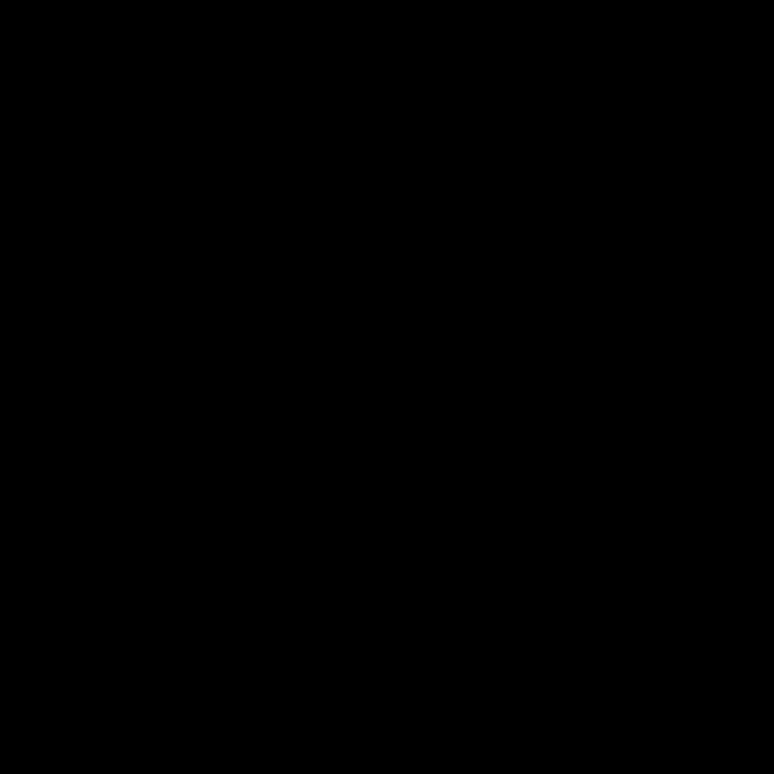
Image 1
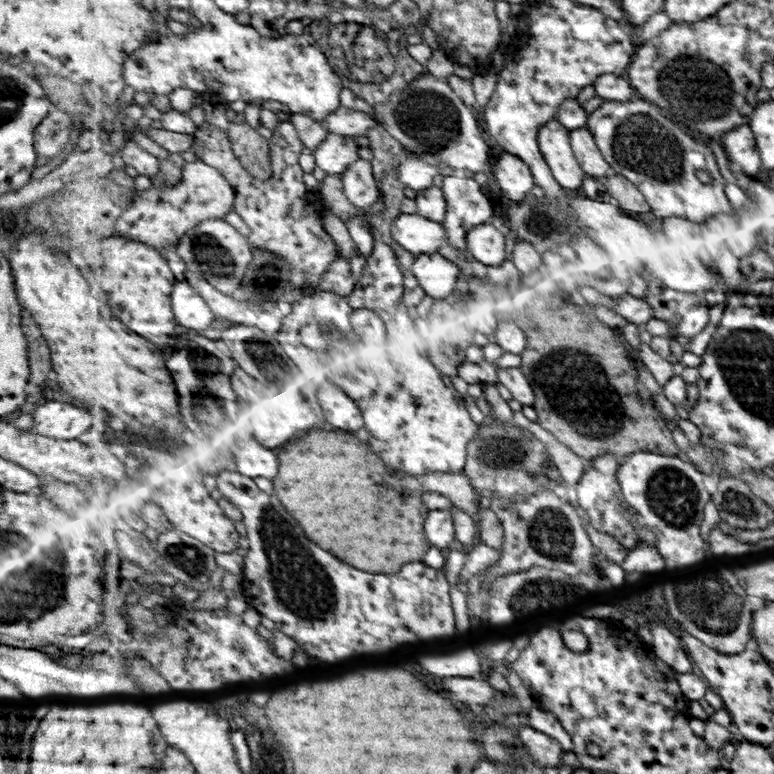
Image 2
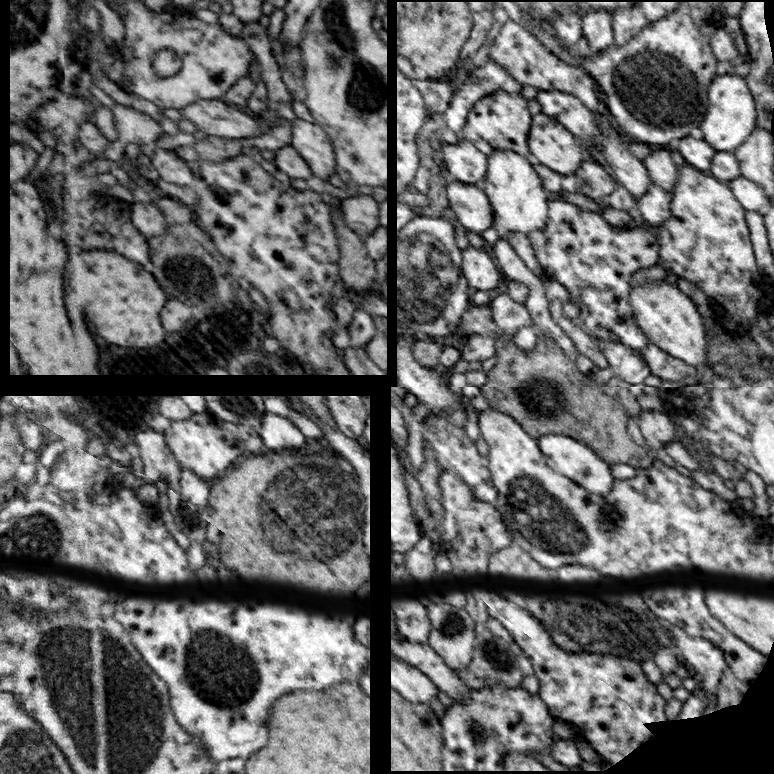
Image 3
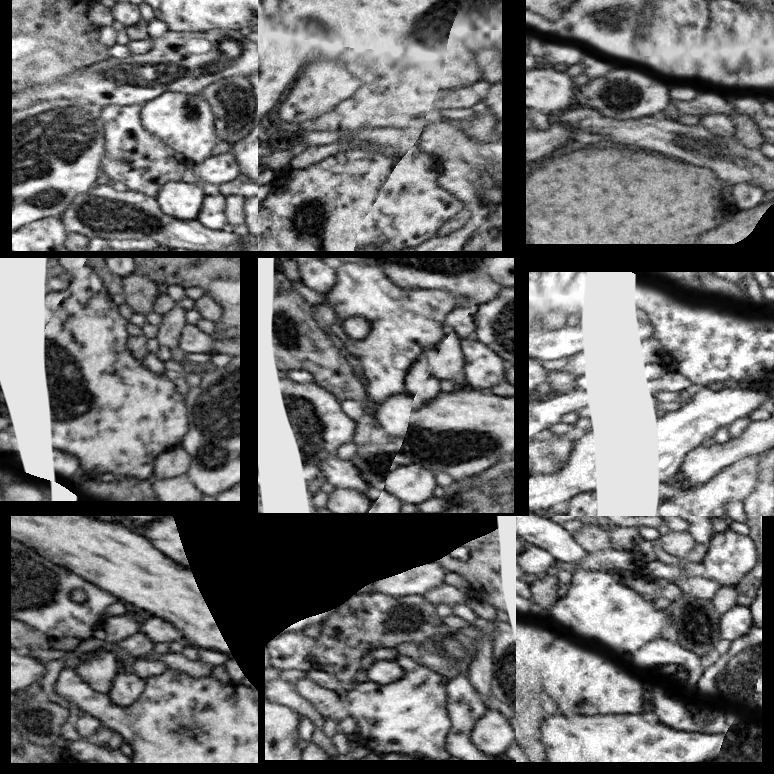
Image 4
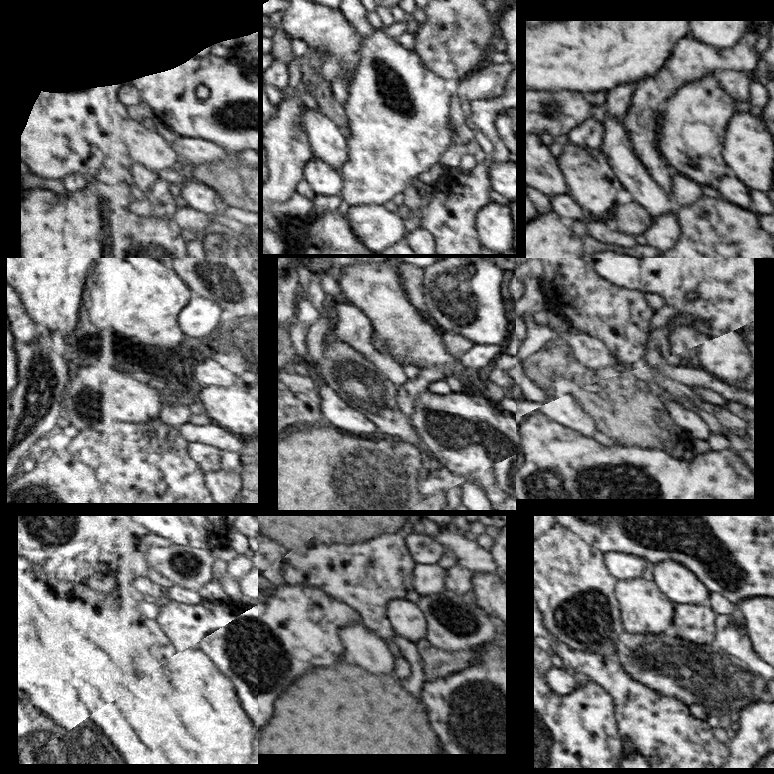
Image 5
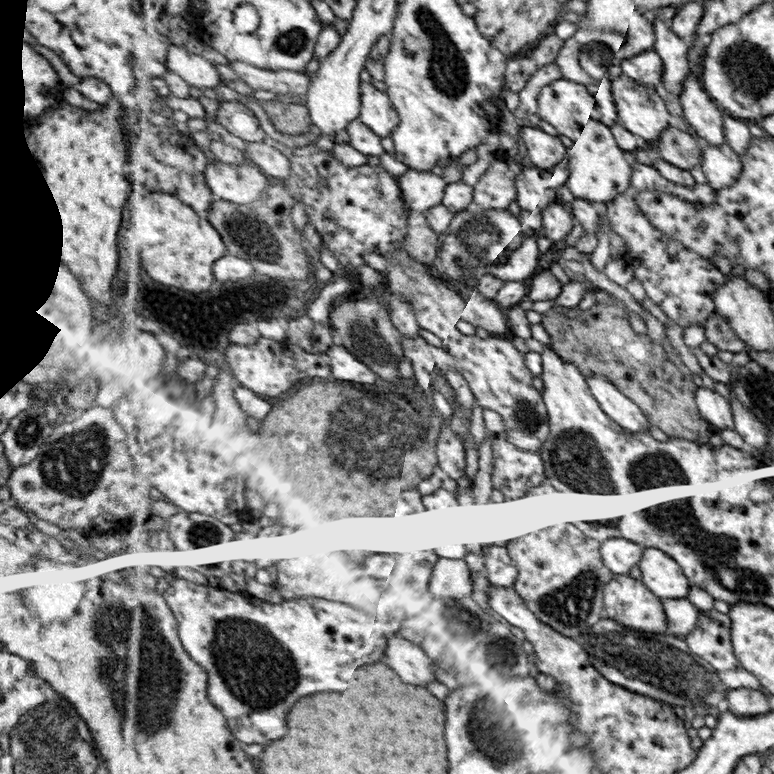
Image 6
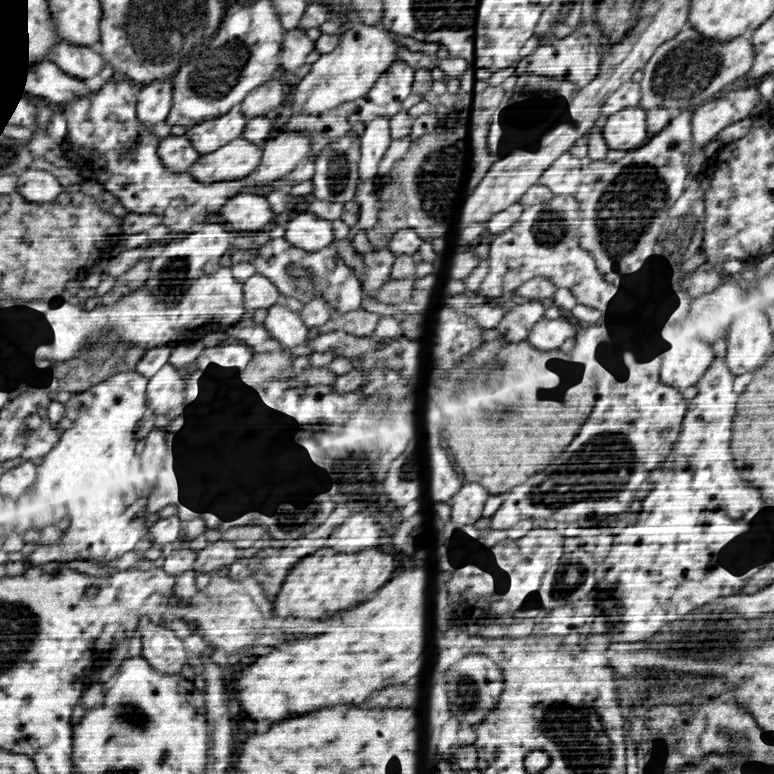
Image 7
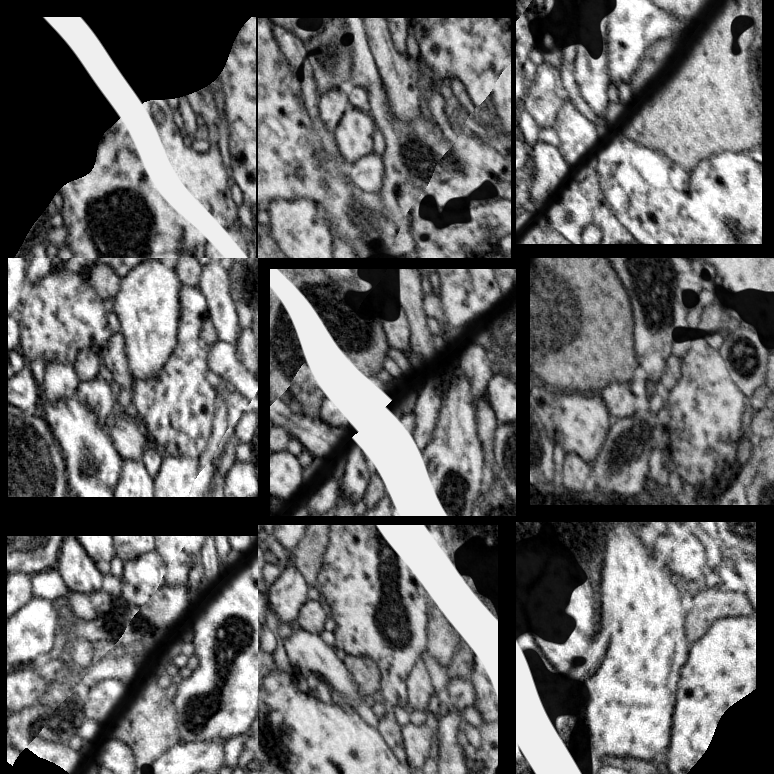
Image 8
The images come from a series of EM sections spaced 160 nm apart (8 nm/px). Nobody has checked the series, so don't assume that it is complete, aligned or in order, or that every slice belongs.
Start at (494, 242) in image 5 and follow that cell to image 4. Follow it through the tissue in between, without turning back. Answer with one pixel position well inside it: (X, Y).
(402, 414)

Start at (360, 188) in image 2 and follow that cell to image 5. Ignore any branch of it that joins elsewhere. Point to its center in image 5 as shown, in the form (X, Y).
(331, 146)

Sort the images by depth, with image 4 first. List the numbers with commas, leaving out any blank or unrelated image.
4, 2, 7, 8, 3, 6, 5

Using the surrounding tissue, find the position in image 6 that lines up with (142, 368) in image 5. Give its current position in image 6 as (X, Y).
(166, 316)

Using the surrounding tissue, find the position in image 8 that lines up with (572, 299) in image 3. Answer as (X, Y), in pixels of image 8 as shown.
(215, 369)

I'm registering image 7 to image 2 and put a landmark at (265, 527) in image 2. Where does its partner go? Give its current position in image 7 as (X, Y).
(543, 497)

